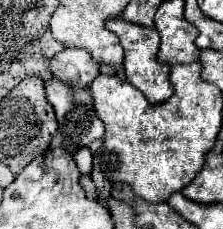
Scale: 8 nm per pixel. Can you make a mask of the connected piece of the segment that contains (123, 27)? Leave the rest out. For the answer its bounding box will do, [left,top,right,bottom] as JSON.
[106,16,172,104]

